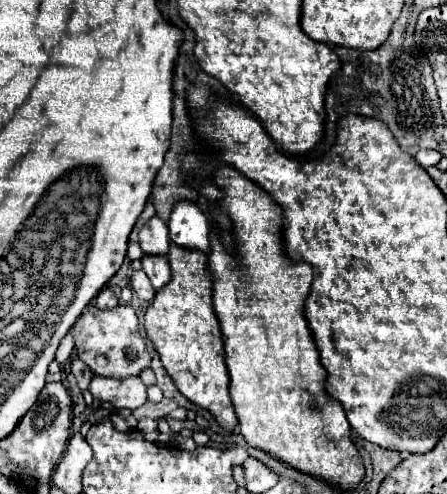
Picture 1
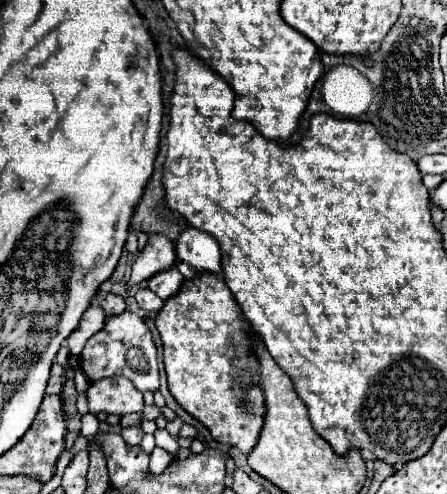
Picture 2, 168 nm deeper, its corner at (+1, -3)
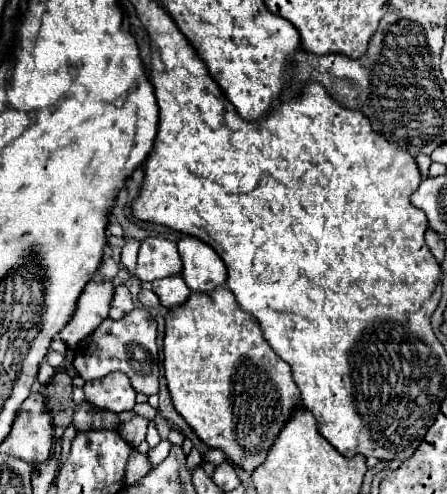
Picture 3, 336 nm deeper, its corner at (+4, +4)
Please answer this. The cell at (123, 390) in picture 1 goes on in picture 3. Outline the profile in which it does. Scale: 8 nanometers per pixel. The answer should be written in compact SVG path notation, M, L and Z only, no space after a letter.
M112 372L100 380L86 382L84 394L90 404L104 410L112 410L116 414L132 410L136 404L136 392L122 372Z

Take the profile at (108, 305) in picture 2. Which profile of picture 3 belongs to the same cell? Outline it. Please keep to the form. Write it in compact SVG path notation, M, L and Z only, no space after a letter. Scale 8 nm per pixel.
M116 286L116 294L114 294L114 300L112 300L112 308L110 308L110 318L120 320L122 316L126 316L132 310L134 310L134 302L132 302L128 288Z

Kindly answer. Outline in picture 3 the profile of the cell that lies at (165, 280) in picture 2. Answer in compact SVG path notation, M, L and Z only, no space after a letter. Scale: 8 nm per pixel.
M168 276L162 280L154 280L152 288L158 294L162 306L166 308L176 308L184 304L186 298L190 296L190 288L186 288L186 282L182 280L182 276Z

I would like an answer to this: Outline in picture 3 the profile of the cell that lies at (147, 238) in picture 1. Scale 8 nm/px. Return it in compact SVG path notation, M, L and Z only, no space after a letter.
M146 238L138 248L136 274L142 282L174 276L182 272L182 260L174 242L166 238Z

